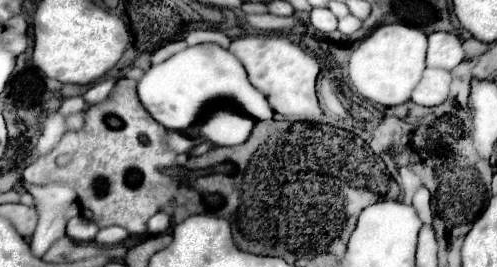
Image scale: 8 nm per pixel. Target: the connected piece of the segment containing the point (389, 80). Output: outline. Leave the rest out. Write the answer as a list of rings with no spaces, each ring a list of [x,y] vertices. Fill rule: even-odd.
[[[381,24],[367,38],[363,38],[349,58],[349,84],[361,98],[383,104],[397,106],[409,102],[417,80],[425,70],[427,36],[423,30],[405,24]]]

